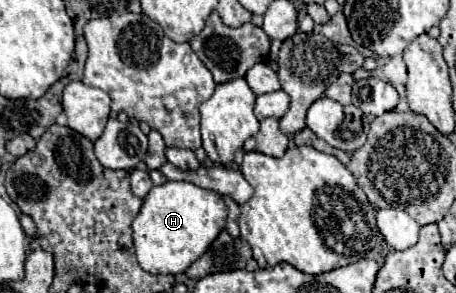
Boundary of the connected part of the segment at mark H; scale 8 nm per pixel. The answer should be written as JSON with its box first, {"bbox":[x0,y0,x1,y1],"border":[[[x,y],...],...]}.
{"bbox":[132,181,228,273],"border":[[[166,181],[160,187],[152,187],[144,199],[138,217],[132,223],[132,237],[138,263],[148,273],[184,273],[220,235],[226,225],[228,207],[214,191],[196,187],[186,181]]]}

